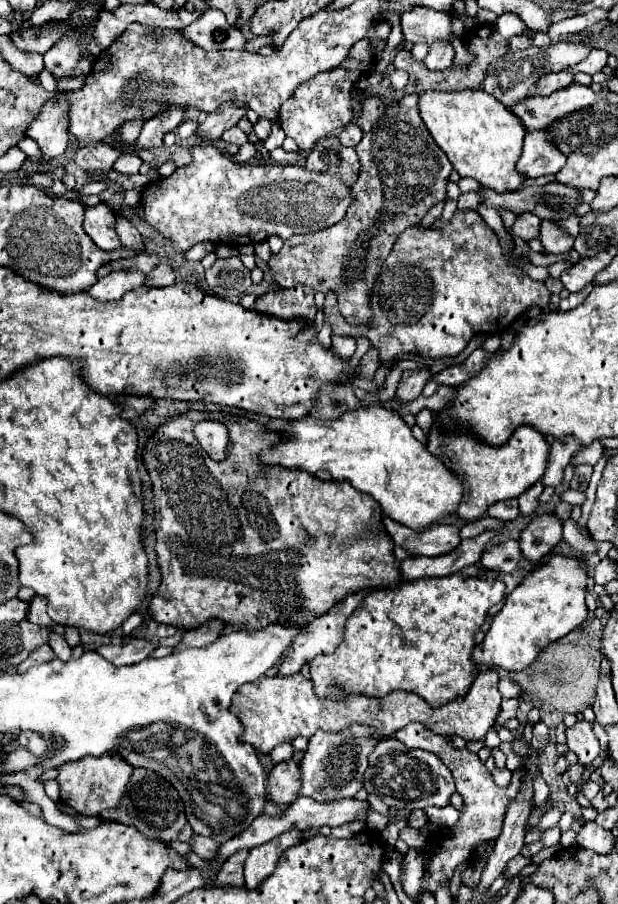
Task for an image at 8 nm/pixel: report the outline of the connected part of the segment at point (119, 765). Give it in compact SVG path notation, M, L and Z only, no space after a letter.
M104 753L100 757L86 755L78 761L62 763L58 767L58 785L60 785L60 801L72 807L80 815L100 815L106 809L118 807L124 789L132 777L132 765L124 761L118 753Z

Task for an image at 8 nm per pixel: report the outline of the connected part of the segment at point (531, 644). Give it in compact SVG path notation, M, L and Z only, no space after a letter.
M552 555L546 563L530 571L522 583L504 599L504 607L492 617L484 641L472 657L478 667L500 667L504 671L522 671L552 641L568 635L586 621L586 583L588 573L582 559Z

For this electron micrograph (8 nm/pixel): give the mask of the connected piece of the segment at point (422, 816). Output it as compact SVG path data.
M414 809L408 817L408 825L414 829L422 829L426 823L428 823L428 819L426 819L426 813L422 809Z

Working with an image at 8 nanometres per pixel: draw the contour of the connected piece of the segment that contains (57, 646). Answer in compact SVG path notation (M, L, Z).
M52 633L52 635L50 635L50 647L52 647L52 651L56 653L56 657L58 657L60 661L68 661L70 655L72 655L72 649L70 649L70 645L66 643L66 639L64 639L62 635Z

